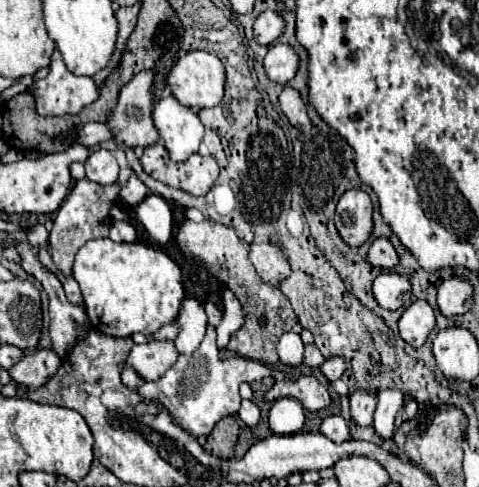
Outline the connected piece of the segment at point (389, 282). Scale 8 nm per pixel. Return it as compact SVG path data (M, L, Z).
M382 271L372 285L372 295L376 299L376 303L382 309L388 311L396 311L400 307L406 305L406 301L410 301L412 293L410 293L410 281L406 281L406 277L392 273L392 271Z

